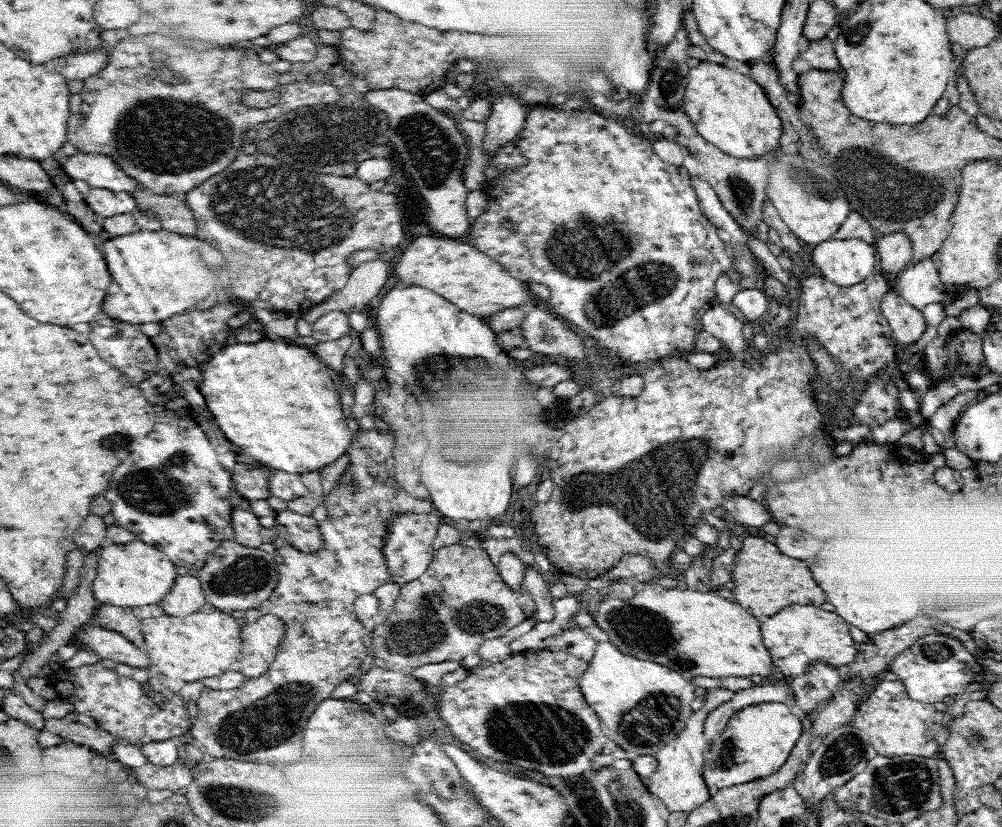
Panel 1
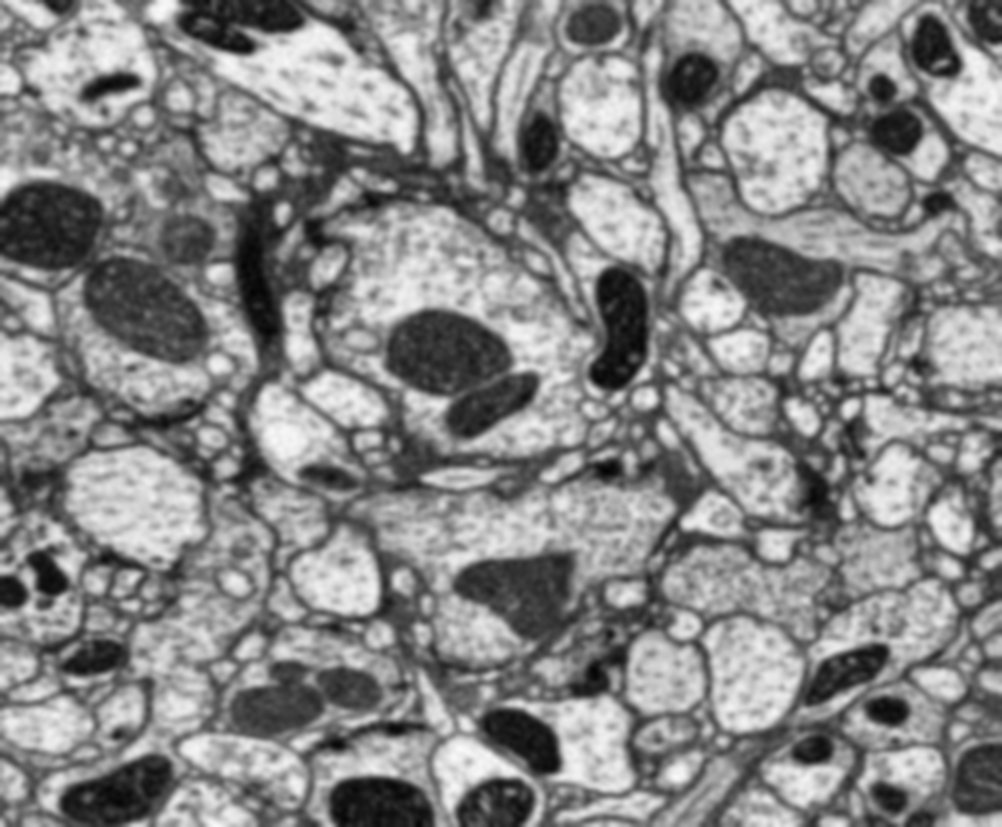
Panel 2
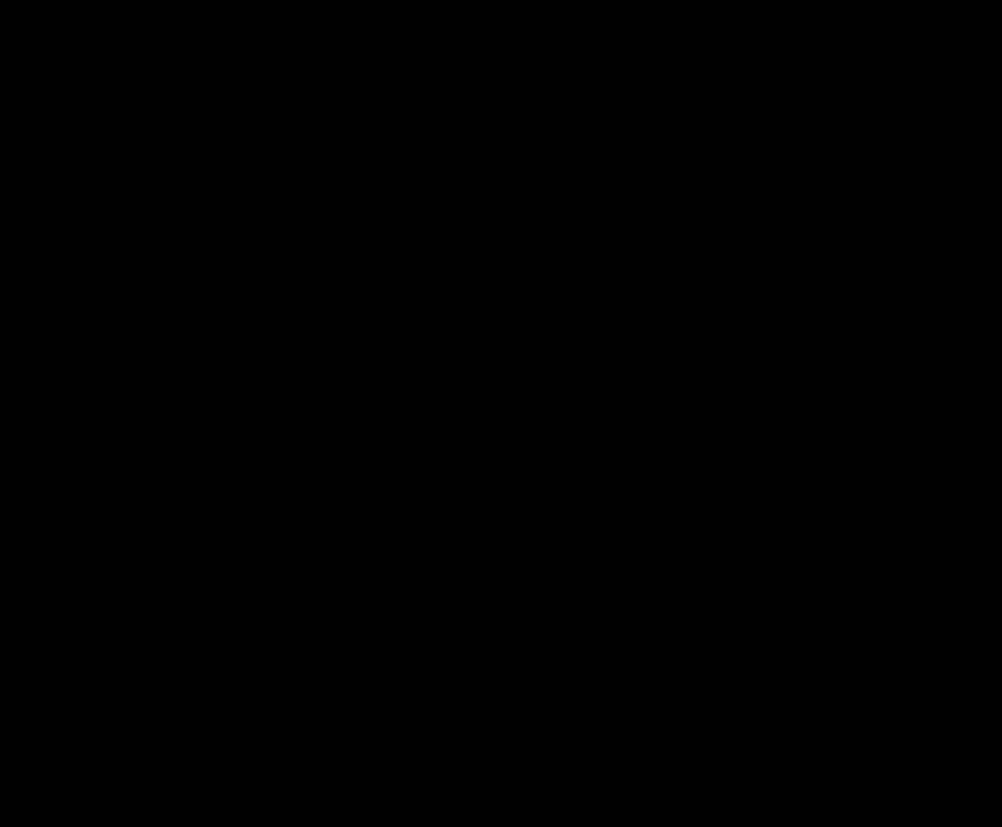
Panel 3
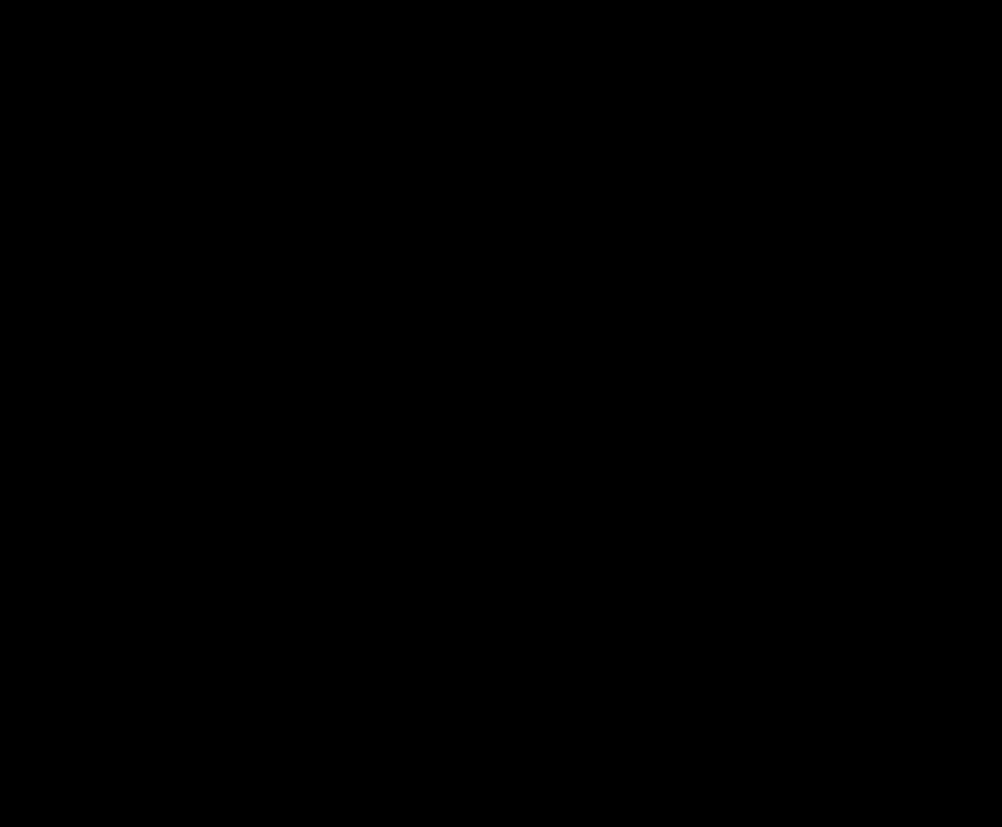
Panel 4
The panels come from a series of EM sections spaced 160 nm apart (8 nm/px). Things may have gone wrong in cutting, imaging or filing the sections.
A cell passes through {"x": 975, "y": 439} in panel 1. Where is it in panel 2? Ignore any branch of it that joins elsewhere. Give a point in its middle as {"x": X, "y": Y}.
{"x": 898, "y": 486}

